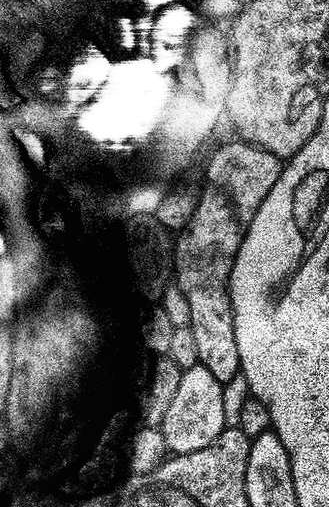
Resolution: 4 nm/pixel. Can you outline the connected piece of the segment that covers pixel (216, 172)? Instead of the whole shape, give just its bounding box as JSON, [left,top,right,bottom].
[176,138,281,385]

